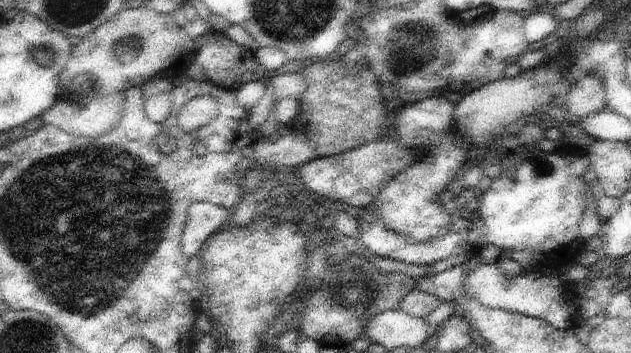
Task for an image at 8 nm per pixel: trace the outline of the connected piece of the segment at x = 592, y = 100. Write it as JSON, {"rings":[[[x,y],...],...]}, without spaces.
{"rings":[[[592,74],[581,76],[567,95],[567,108],[581,118],[602,111],[606,105],[604,86]]]}

